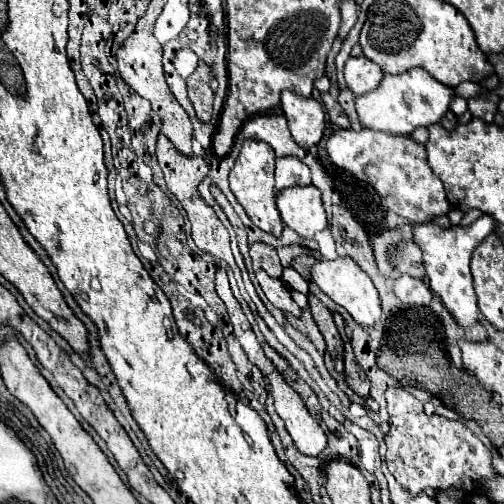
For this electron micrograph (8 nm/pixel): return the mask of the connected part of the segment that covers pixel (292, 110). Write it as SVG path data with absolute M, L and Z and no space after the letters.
M292 91L282 93L282 111L288 119L290 133L294 141L310 149L314 147L324 133L324 109L322 105L312 97L300 97Z

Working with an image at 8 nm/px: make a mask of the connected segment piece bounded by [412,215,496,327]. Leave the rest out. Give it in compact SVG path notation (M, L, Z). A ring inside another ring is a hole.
M482 215L478 221L474 221L468 227L454 225L450 229L442 229L440 225L434 225L434 223L424 223L424 225L412 223L414 243L422 249L422 263L426 267L428 279L432 281L432 291L440 295L448 311L464 327L470 327L482 319L476 305L476 293L474 293L474 283L472 283L472 273L470 273L470 257L476 245L480 245L482 239L492 233L494 223L496 221L488 215Z

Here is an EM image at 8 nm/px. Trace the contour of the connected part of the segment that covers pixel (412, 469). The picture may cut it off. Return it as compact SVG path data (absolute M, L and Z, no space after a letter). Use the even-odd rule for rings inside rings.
M400 385L386 391L386 403L390 413L390 431L384 435L386 465L410 495L418 495L426 487L432 487L436 491L464 491L470 497L482 493L484 481L498 475L492 467L490 451L462 421L450 421L440 415L428 417L422 401Z

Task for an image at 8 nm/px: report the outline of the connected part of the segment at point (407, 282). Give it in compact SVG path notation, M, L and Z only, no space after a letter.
M402 275L394 281L394 295L404 303L404 305L430 305L432 293L426 287L424 281L412 279L410 275Z

